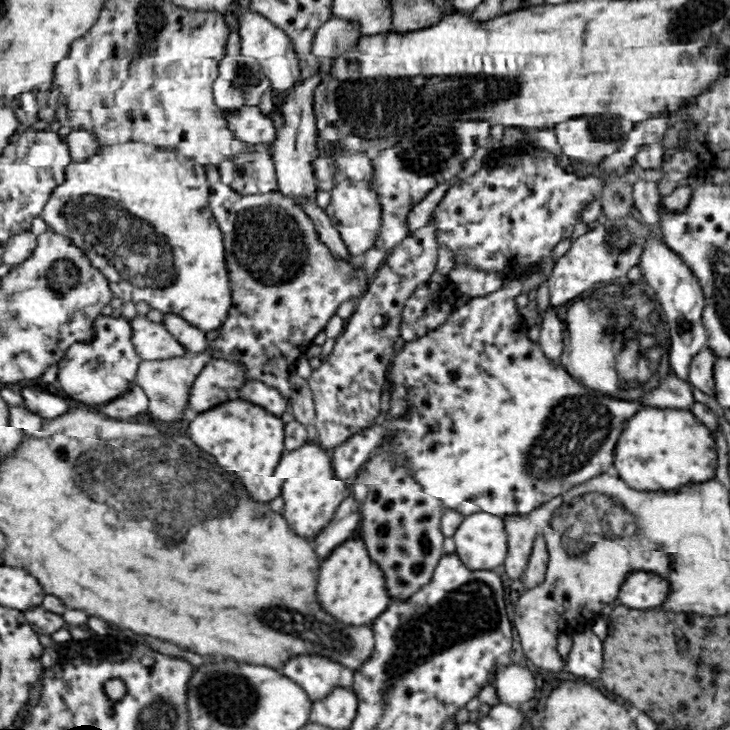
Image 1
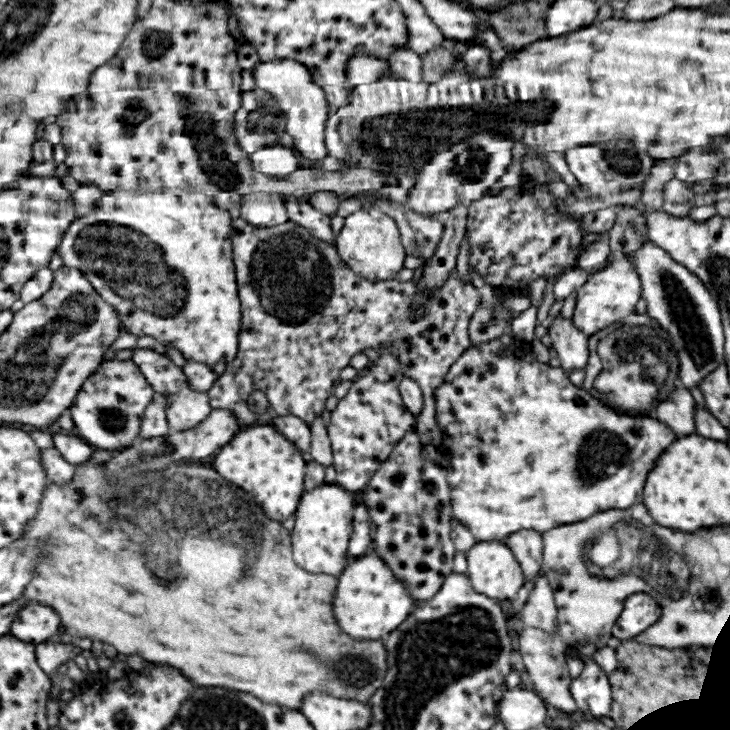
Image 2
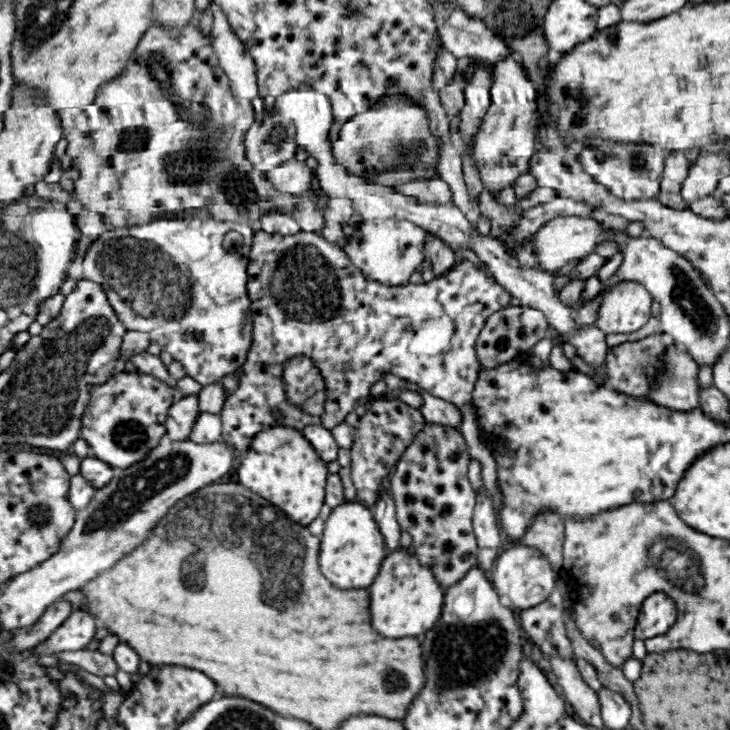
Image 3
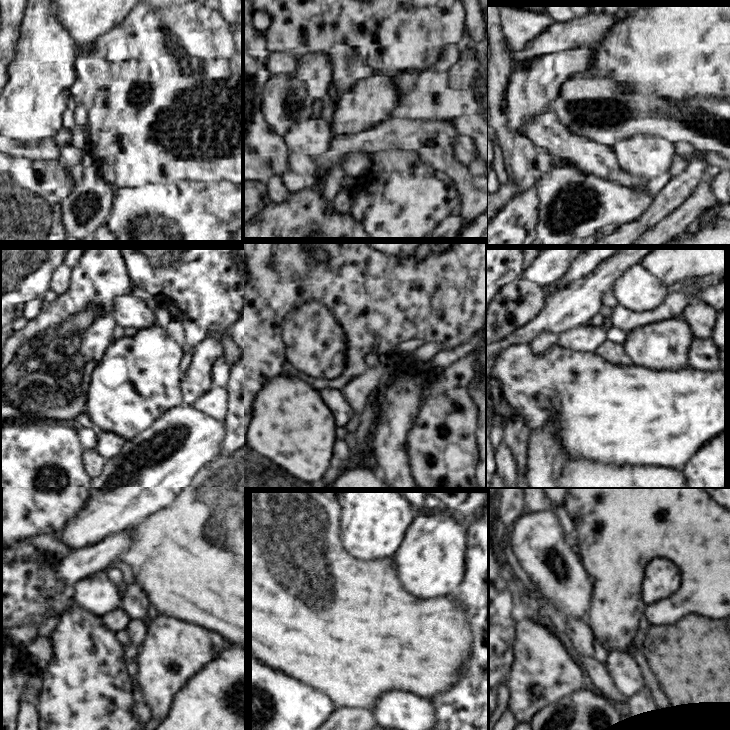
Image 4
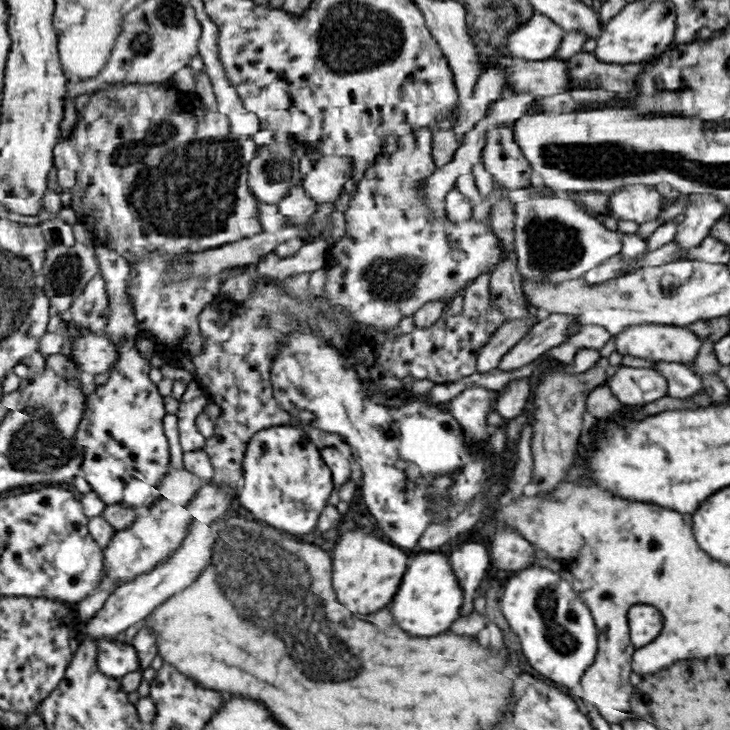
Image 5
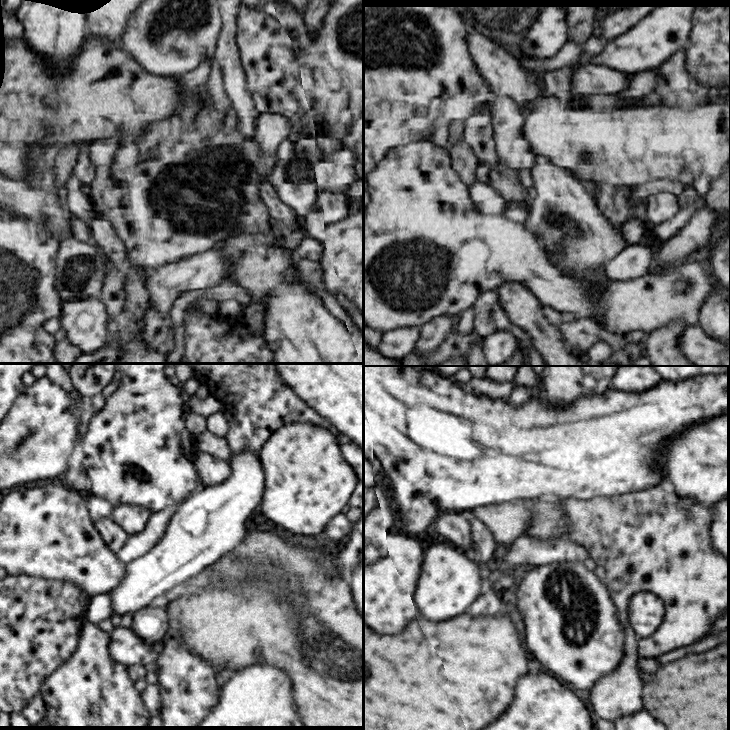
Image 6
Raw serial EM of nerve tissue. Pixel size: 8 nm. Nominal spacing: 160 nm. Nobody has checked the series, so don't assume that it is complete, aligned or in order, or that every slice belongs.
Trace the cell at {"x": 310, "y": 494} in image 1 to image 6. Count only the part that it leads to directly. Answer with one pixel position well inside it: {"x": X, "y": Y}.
{"x": 390, "y": 592}

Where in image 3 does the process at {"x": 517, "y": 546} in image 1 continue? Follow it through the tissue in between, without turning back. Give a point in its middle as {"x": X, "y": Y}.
{"x": 547, "y": 533}

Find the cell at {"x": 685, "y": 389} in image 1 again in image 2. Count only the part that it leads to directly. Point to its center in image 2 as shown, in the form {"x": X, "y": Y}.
{"x": 677, "y": 411}

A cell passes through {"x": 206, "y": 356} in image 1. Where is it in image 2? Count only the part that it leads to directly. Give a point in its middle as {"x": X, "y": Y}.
{"x": 188, "y": 414}

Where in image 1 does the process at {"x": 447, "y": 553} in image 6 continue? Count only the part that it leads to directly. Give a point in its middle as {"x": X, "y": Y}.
{"x": 354, "y": 587}

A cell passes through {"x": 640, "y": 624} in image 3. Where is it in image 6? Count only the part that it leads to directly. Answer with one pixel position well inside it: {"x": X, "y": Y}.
{"x": 646, "y": 612}

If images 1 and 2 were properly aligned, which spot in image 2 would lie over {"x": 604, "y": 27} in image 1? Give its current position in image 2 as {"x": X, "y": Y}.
{"x": 619, "y": 57}

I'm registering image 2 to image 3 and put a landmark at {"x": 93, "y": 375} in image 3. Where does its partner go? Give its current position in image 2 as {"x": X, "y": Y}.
{"x": 75, "y": 359}

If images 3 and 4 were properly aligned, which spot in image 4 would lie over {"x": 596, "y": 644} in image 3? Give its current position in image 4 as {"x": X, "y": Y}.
{"x": 605, "y": 611}

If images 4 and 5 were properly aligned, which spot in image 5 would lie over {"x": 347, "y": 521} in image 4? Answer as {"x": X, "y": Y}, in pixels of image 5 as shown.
{"x": 331, "y": 571}

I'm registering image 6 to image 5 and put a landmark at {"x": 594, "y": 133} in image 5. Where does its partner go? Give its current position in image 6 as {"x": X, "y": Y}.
{"x": 614, "y": 133}

